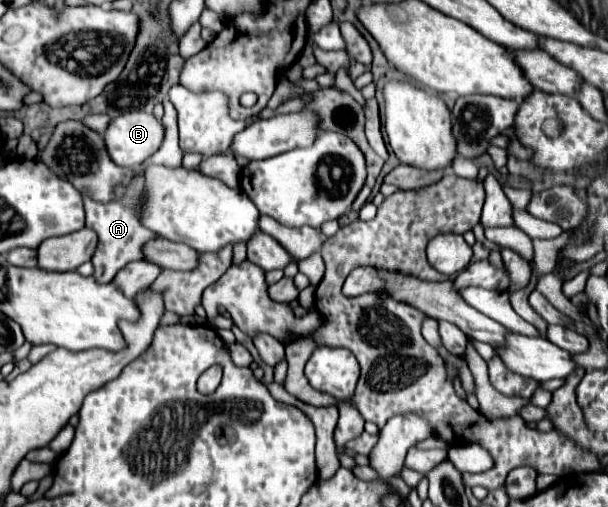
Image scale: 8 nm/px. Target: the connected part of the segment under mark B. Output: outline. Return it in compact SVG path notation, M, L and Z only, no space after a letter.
M132 111L112 119L106 133L102 133L102 139L116 165L136 169L158 151L164 139L164 127L154 115Z

